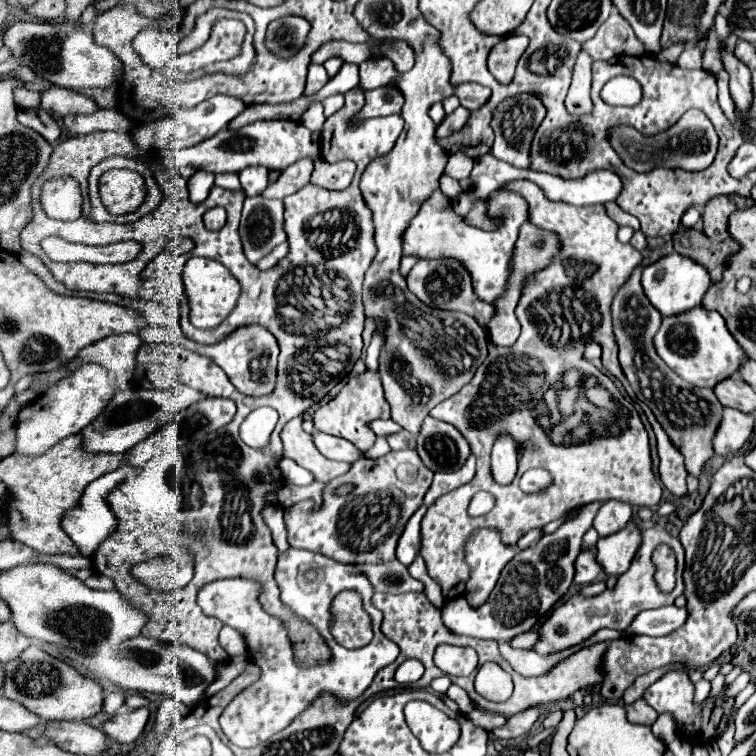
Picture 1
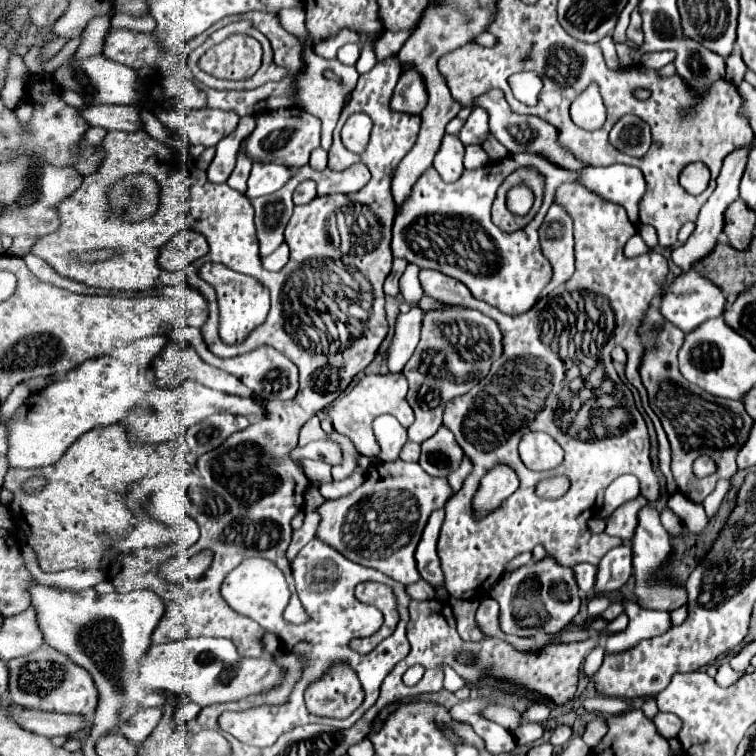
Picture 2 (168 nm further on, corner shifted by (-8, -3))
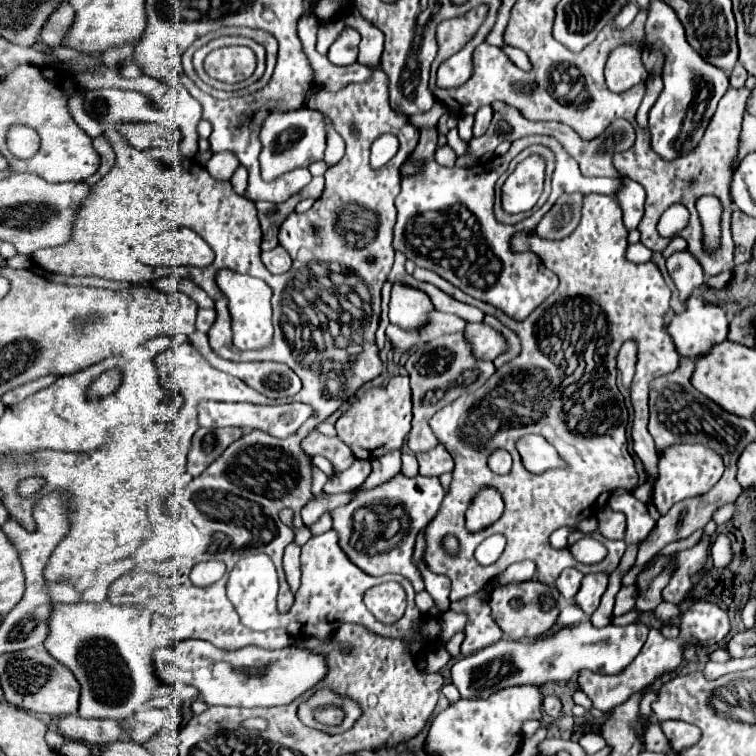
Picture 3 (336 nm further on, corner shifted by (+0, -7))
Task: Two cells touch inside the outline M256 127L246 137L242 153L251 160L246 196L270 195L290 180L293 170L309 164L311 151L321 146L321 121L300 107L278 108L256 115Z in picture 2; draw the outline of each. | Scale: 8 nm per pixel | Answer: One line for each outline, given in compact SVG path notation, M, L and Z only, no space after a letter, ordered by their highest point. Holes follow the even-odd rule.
M300 107L278 108L256 116L256 127L242 145L242 153L252 163L274 163L293 171L309 164L311 151L321 146L320 119Z
M252 163L246 196L251 199L270 195L290 180L292 170L274 163Z

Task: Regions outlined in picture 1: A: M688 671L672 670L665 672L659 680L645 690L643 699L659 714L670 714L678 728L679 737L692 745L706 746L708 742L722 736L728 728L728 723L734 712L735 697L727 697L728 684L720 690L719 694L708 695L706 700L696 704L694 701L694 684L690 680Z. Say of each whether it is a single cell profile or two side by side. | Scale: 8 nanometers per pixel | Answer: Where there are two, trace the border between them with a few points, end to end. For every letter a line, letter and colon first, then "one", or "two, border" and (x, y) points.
A: one

